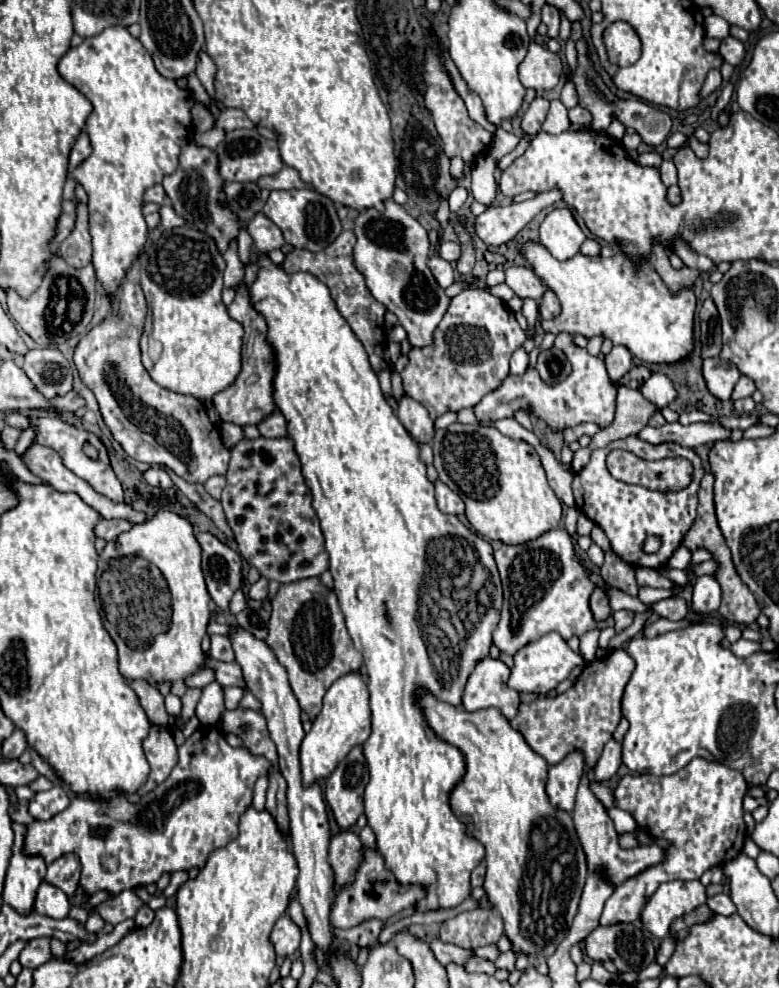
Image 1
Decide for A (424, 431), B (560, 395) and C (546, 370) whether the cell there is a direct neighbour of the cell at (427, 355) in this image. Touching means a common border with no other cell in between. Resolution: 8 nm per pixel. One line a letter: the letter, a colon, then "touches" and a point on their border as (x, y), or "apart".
A: touches (421, 405)
B: touches (491, 391)
C: apart

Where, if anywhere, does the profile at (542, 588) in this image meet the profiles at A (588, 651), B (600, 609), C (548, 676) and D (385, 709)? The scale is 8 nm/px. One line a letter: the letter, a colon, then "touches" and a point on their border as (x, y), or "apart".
A: touches (587, 631)
B: touches (590, 607)
C: touches (539, 638)
D: touches (502, 592)

